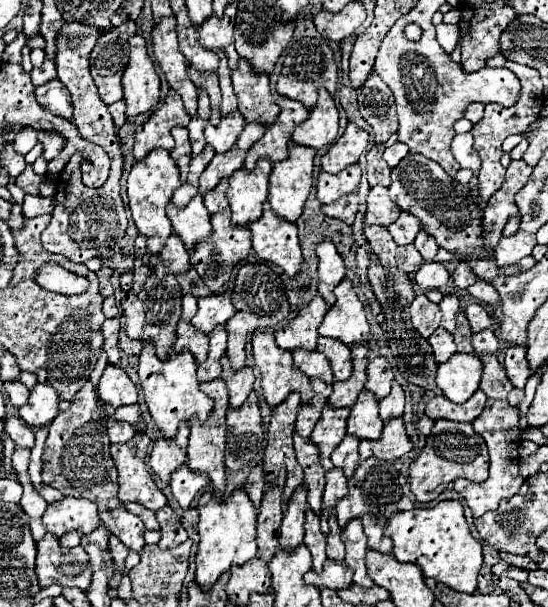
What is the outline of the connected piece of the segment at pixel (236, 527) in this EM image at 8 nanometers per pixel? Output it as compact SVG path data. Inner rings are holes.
M236 489L226 501L204 493L198 501L198 553L196 553L196 585L202 591L212 589L216 579L234 565L244 565L256 555L256 509L244 489Z

